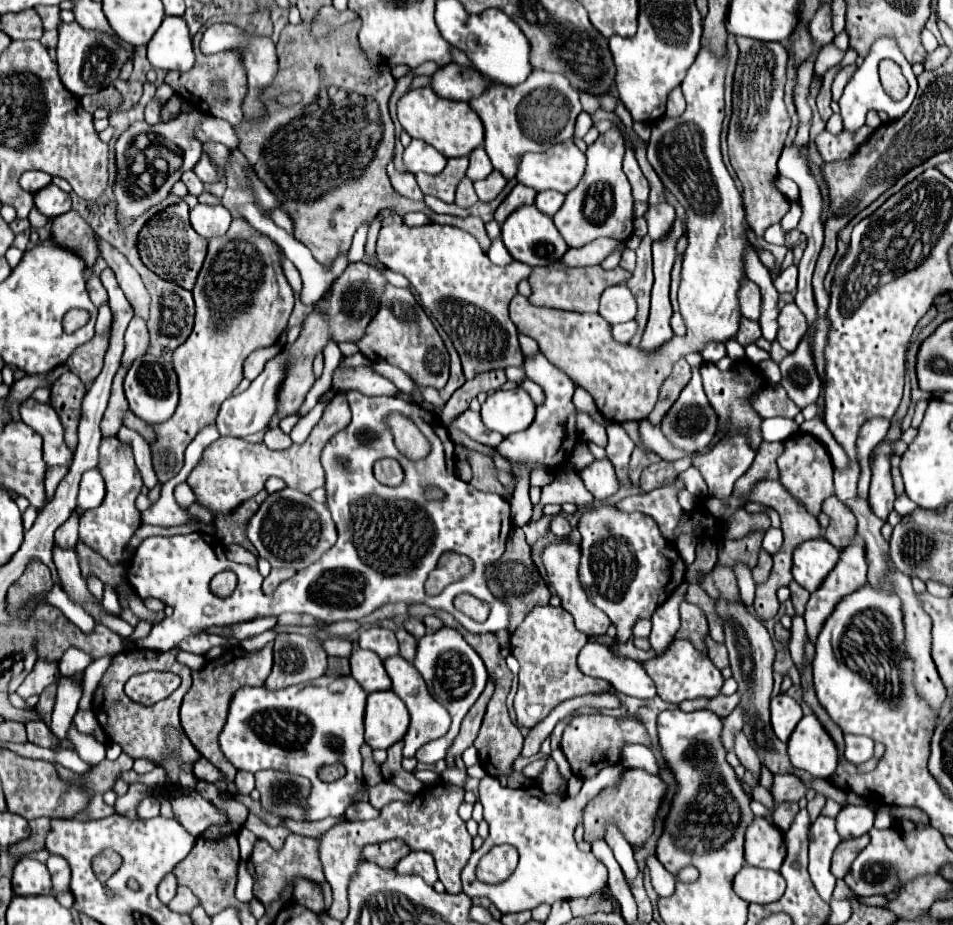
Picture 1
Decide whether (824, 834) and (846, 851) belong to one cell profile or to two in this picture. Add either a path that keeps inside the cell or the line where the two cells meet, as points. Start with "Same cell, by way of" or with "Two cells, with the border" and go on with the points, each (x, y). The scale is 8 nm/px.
Two cells, with the border (836, 879), (833, 876), (833, 874), (831, 874), (830, 867), (832, 864), (833, 854), (835, 853), (837, 846), (842, 841)

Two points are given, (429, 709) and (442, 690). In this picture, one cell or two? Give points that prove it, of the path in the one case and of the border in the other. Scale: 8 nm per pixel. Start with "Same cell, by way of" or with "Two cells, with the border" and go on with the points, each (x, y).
Two cells, with the border (413, 664), (425, 679), (433, 698), (439, 704), (442, 704), (450, 714), (449, 731), (446, 731), (443, 737), (431, 740), (419, 748)

